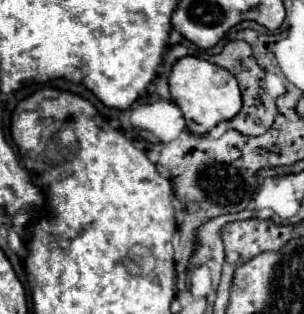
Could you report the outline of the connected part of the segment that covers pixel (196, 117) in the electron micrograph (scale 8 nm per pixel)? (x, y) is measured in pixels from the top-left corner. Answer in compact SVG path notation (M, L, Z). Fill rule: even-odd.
M195 56L179 58L173 64L173 70L169 74L169 88L171 98L183 112L187 128L195 134L207 134L213 126L217 126L217 122L231 120L241 110L241 92L235 76L231 76L231 72L227 72L225 68L219 68L217 64Z

